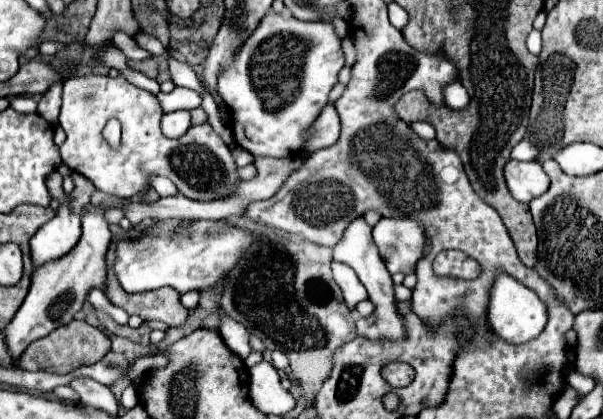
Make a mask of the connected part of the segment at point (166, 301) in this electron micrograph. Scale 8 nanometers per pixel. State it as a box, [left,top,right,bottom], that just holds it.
[105,238,189,326]

